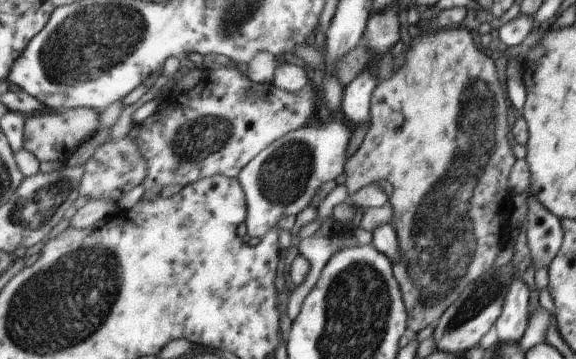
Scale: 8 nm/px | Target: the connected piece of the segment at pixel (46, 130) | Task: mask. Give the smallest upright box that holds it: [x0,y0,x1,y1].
[23,107,101,161]

